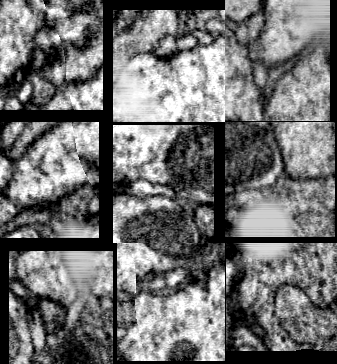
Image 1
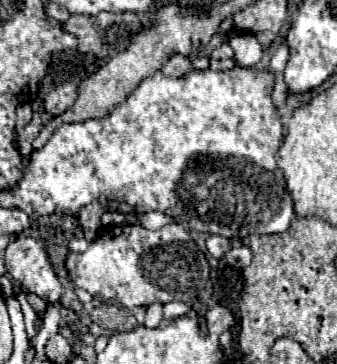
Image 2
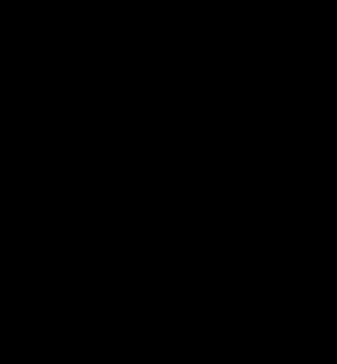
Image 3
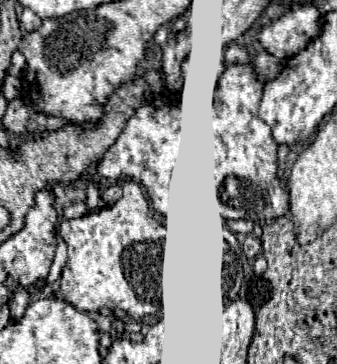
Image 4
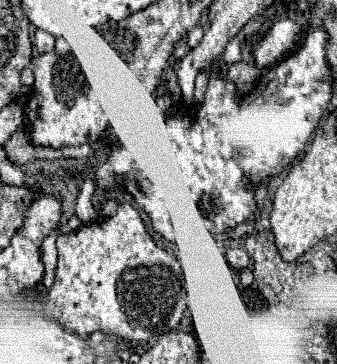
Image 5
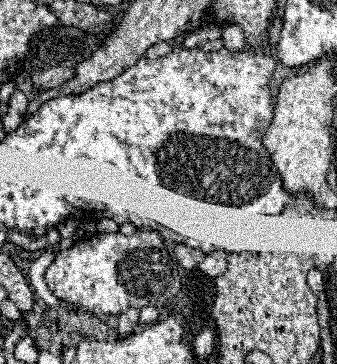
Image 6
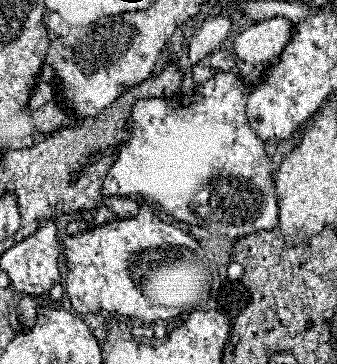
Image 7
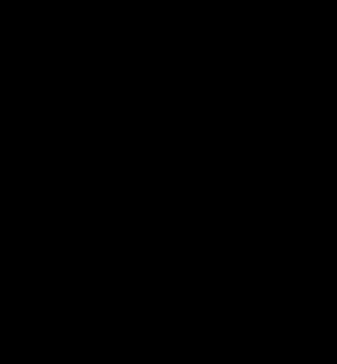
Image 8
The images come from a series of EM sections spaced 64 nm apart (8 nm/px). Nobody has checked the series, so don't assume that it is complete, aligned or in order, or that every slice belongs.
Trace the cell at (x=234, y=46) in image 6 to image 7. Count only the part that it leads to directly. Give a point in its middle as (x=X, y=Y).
(x=262, y=46)

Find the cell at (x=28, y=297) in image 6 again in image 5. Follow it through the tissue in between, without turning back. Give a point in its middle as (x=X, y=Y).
(x=18, y=269)

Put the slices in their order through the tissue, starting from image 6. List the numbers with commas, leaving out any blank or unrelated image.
6, 2, 1, 7, 4, 5

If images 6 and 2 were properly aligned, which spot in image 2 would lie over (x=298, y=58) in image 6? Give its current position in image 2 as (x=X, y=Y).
(x=312, y=72)

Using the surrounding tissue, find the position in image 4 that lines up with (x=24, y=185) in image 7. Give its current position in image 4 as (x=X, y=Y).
(x=11, y=179)

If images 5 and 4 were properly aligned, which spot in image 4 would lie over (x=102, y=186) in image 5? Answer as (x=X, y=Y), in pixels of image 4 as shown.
(x=113, y=161)

